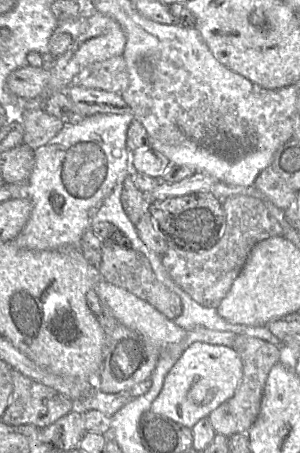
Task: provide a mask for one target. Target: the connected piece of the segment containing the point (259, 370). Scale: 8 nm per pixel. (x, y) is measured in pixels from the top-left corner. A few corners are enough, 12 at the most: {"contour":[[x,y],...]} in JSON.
{"contour":[[245,334],[243,364],[234,395],[209,414],[216,433],[248,433],[279,347]]}

